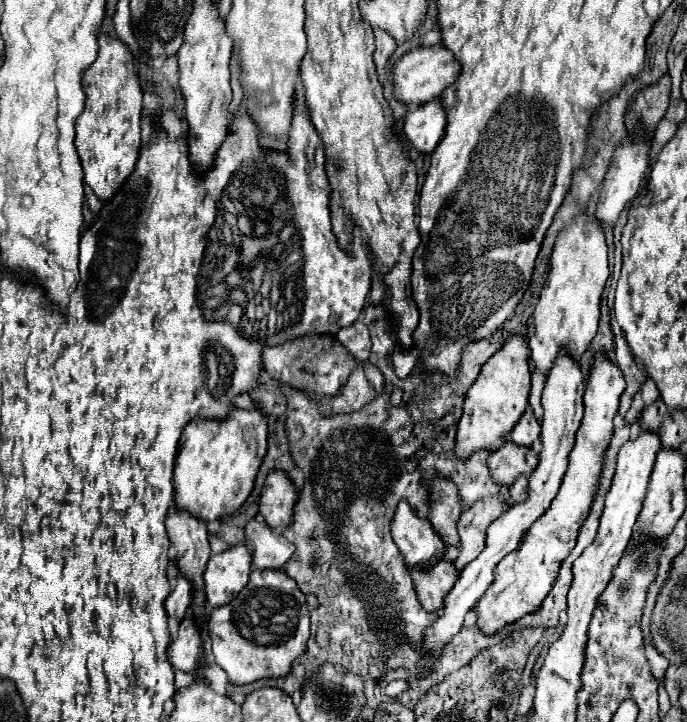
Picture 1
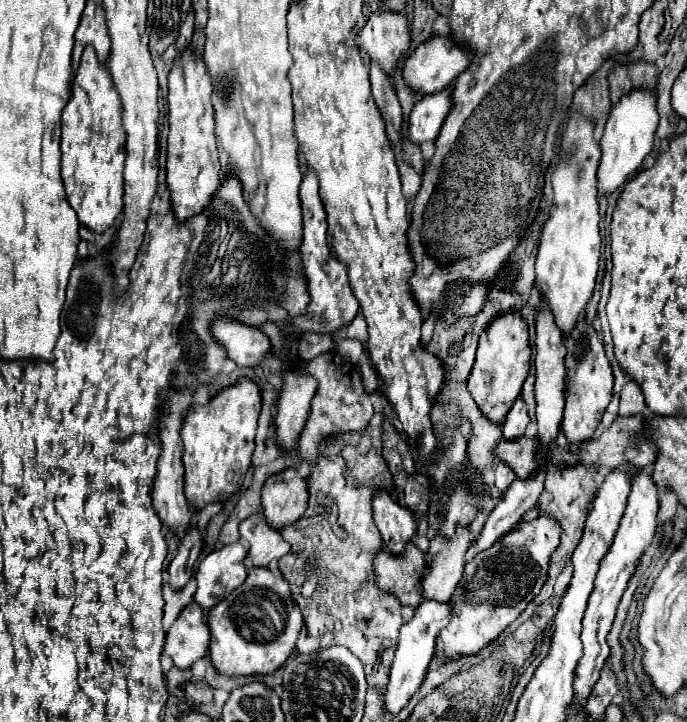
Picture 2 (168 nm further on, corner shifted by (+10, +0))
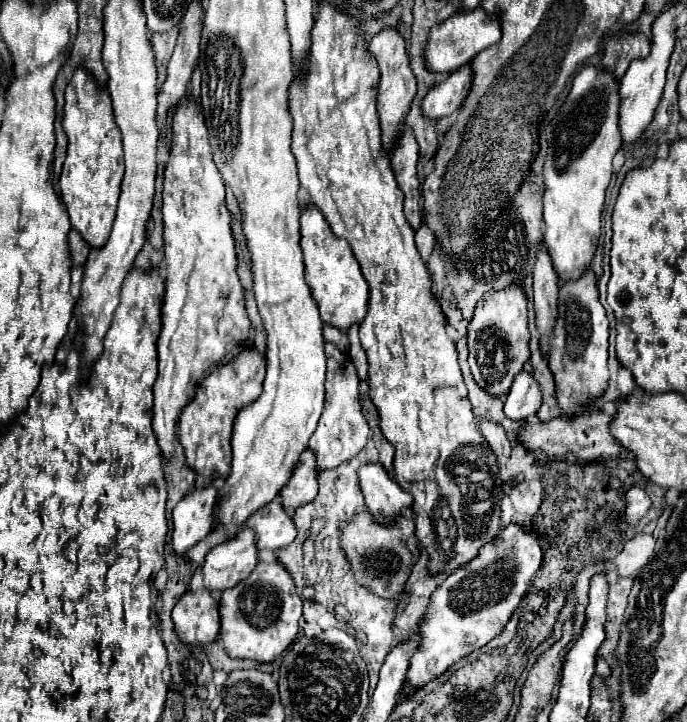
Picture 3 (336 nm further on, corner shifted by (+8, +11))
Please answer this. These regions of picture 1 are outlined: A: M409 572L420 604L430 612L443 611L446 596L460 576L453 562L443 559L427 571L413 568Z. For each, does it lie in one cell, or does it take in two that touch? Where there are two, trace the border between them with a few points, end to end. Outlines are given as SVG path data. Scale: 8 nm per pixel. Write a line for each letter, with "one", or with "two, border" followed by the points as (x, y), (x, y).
A: one

